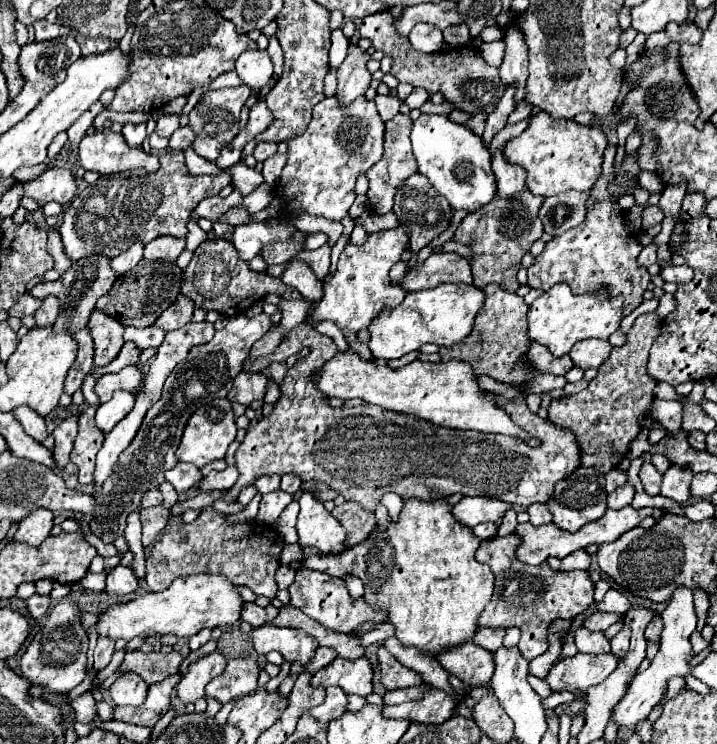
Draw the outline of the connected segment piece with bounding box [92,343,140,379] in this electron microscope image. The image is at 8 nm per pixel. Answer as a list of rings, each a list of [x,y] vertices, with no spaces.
[[[126,343],[126,345],[120,349],[116,361],[108,363],[106,367],[94,367],[94,369],[92,369],[92,375],[98,379],[98,377],[102,377],[104,373],[116,373],[116,371],[120,371],[120,369],[124,369],[124,367],[128,367],[128,365],[136,365],[136,363],[138,363],[138,353],[140,353],[140,351],[138,351],[136,345]]]

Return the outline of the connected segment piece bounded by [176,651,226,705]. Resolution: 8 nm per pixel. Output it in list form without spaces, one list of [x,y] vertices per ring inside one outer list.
[[[218,651],[192,663],[188,673],[176,685],[178,699],[184,705],[196,703],[200,697],[204,697],[204,687],[210,683],[210,679],[214,679],[216,675],[220,675],[224,671],[224,665],[226,665],[226,659]]]

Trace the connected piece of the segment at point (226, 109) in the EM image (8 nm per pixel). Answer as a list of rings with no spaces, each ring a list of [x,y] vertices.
[[[238,85],[232,89],[218,89],[218,91],[206,91],[202,95],[202,99],[198,101],[198,105],[190,111],[190,129],[194,131],[196,139],[192,141],[192,149],[208,159],[208,161],[216,161],[222,147],[228,145],[228,141],[232,141],[238,133],[238,123],[240,123],[240,109],[244,107],[246,99],[250,97],[250,89],[246,85]]]

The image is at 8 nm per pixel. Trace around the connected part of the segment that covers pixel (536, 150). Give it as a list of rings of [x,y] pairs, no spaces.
[[[540,111],[530,117],[530,123],[528,119],[524,119],[516,125],[506,125],[502,131],[498,131],[490,141],[488,151],[494,155],[498,151],[498,145],[504,145],[504,157],[508,159],[508,163],[520,165],[528,173],[528,189],[536,195],[548,197],[570,189],[590,191],[600,177],[602,155],[608,141],[598,127],[586,127],[574,121],[554,121],[548,113]]]

